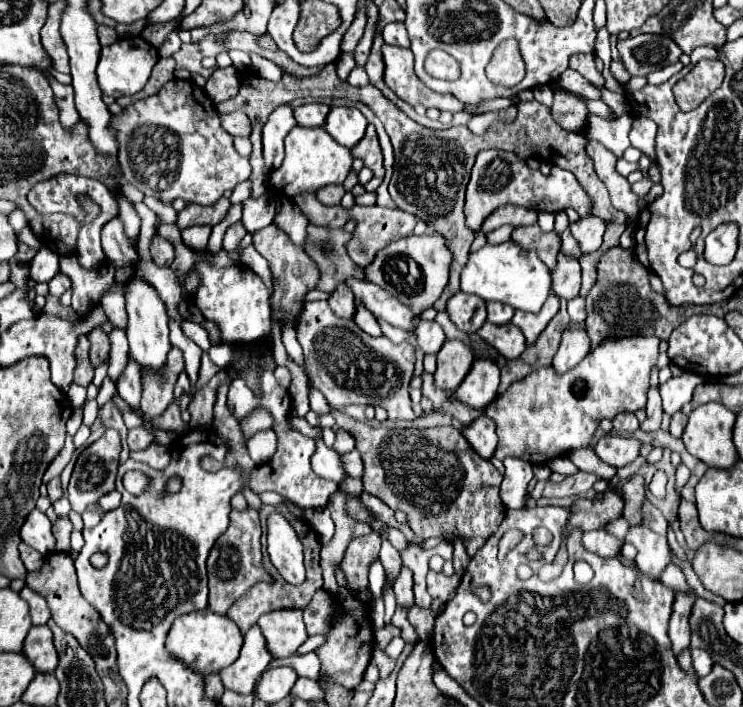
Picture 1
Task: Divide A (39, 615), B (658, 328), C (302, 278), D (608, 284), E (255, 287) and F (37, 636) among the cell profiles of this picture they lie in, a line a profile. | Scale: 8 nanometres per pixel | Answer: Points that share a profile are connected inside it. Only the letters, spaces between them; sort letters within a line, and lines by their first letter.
A
B D
C
E
F

